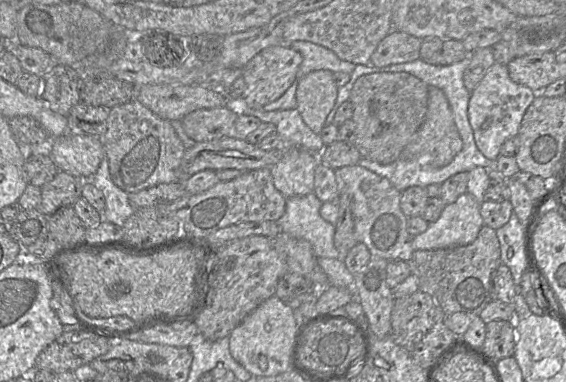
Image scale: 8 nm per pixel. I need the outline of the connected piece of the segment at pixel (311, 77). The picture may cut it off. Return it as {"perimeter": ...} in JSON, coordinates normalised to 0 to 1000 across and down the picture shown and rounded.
{"perimeter":[[[558,183],[535,202],[523,238],[523,285],[537,322],[558,351],[565,351],[594,257],[597,228],[588,188]]]}

